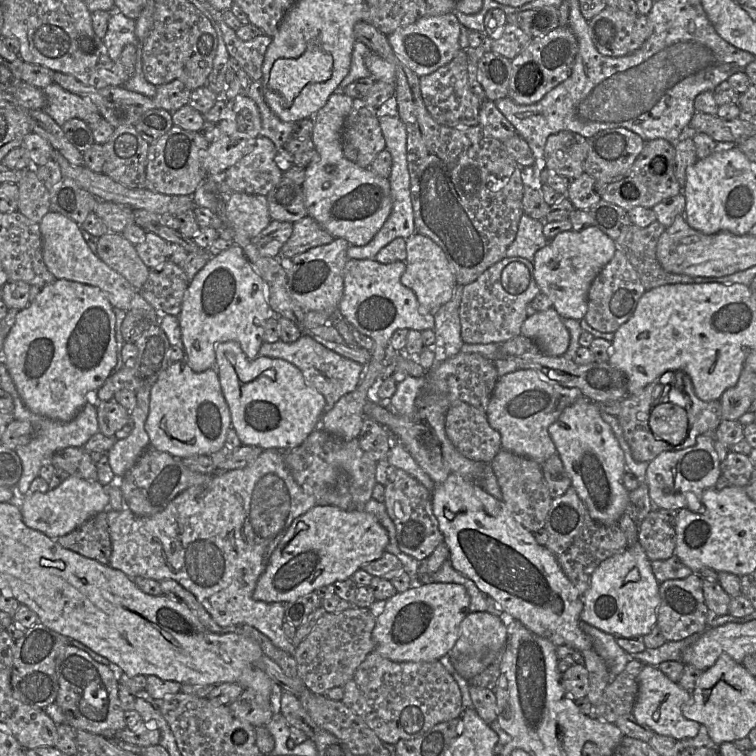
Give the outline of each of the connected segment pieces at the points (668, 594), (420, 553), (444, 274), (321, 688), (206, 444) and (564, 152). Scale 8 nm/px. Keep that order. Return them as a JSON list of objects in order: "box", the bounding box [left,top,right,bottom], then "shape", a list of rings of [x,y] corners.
[{"box":[656,574,710,641],"shape":[[[697,574],[662,582],[659,584],[659,597],[656,625],[666,641],[680,641],[694,634],[701,634],[709,627],[710,611],[705,604],[702,580]]]},{"box":[383,469,444,561],"shape":[[[400,469],[395,470],[384,488],[383,502],[396,528],[398,547],[403,553],[419,561],[431,555],[444,540],[438,520],[433,513],[431,493],[416,478]]]},{"box":[401,233,457,313],"shape":[[[414,233],[406,240],[406,269],[401,276],[401,283],[411,289],[418,303],[428,312],[433,313],[448,303],[457,285],[455,275],[443,250],[430,238]]]},{"box":[295,607,376,694],"shape":[[[349,607],[340,613],[325,613],[311,632],[296,646],[295,659],[299,678],[316,694],[343,687],[374,650],[372,632],[376,616],[370,608]]]},{"box":[145,360,231,459],"shape":[[[185,360],[172,363],[150,389],[149,413],[145,430],[149,446],[179,459],[219,451],[231,427],[229,407],[215,369],[195,372]]]},{"box":[544,130,588,180],"shape":[[[568,130],[550,135],[544,147],[546,168],[569,180],[584,172],[588,139]]]}]

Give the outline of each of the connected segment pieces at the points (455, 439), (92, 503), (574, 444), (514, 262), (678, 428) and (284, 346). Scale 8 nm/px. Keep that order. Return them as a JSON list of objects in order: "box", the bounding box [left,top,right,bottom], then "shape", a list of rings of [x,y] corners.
[{"box":[445,402,502,464],"shape":[[[455,402],[448,409],[445,419],[445,432],[454,447],[463,456],[476,462],[490,464],[502,449],[500,434],[490,426],[485,411],[465,402]]]},{"box":[20,475,110,539],"shape":[[[69,475],[58,487],[45,493],[28,493],[21,499],[20,511],[25,525],[51,539],[67,535],[96,514],[107,511],[110,498],[100,482]]]},{"box":[548,397,629,524],"shape":[[[581,397],[563,410],[548,428],[571,485],[590,516],[603,524],[617,524],[629,504],[629,491],[623,485],[626,463],[623,450],[609,424],[601,417],[597,403]]]},{"box":[459,257,540,344],"shape":[[[505,257],[502,260],[498,261],[491,267],[489,267],[485,272],[483,272],[474,282],[465,285],[462,290],[462,299],[459,307],[459,318],[460,318],[460,327],[461,327],[461,338],[465,344],[501,344],[507,340],[510,340],[521,334],[521,328],[524,321],[527,319],[528,315],[526,308],[529,303],[540,293],[540,289],[536,283],[534,277],[534,268],[533,263],[529,260],[522,257]]]},{"box":[649,404,688,445],"shape":[[[659,404],[651,411],[649,427],[660,440],[671,445],[680,444],[688,433],[687,412],[676,404]]]},{"box":[259,334,364,412],"shape":[[[302,334],[293,343],[285,343],[281,340],[274,343],[263,342],[259,355],[284,359],[296,366],[302,372],[305,380],[324,396],[326,401],[325,412],[330,410],[342,396],[356,389],[364,368],[362,364],[326,348],[307,334]]]}]

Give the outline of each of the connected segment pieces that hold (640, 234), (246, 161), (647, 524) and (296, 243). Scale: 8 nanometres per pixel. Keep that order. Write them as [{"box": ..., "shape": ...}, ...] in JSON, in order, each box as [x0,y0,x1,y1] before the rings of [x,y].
[{"box":[615,221,694,290],"shape":[[[654,221],[647,227],[631,225],[615,242],[633,265],[646,290],[666,284],[690,284],[694,277],[665,271],[656,257],[656,246],[666,227]]]},{"box":[224,135,283,197],"shape":[[[259,135],[248,153],[224,172],[225,183],[232,192],[266,197],[283,177],[275,162],[277,151],[269,138]]]},{"box":[638,511,675,560],"shape":[[[650,511],[640,524],[638,542],[648,559],[666,560],[674,554],[675,530],[655,511]]]},{"box":[278,215,333,262],"shape":[[[307,215],[293,223],[292,234],[281,247],[278,258],[282,262],[290,261],[294,256],[313,247],[328,244],[333,239],[332,235],[325,231],[312,217]]]}]

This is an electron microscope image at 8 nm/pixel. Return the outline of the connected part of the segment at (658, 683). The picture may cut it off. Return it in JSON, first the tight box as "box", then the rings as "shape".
{"box":[632,665,701,741],"shape":[[[645,665],[637,676],[638,694],[632,709],[637,722],[656,734],[671,736],[677,741],[694,738],[701,724],[682,715],[682,707],[690,704],[691,693],[671,681],[657,667]]]}

